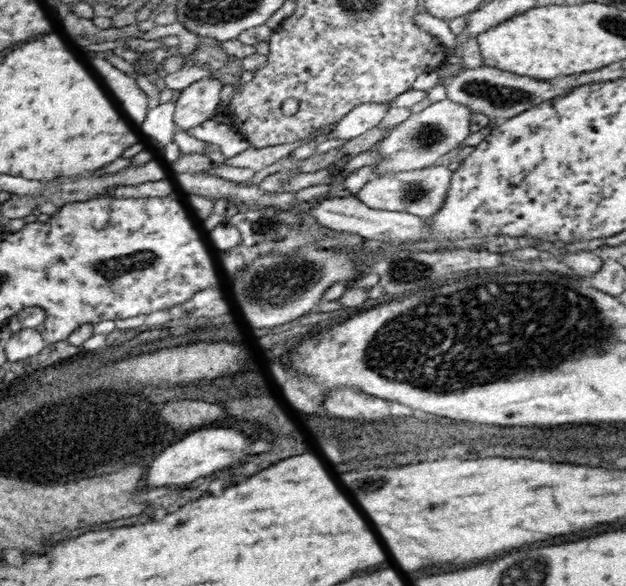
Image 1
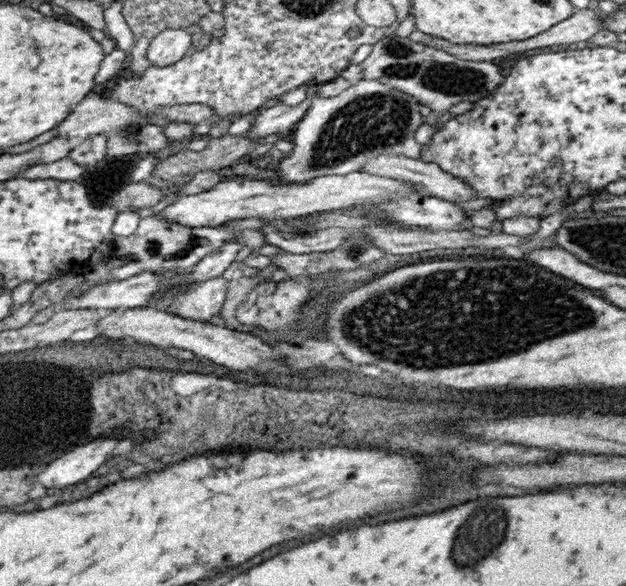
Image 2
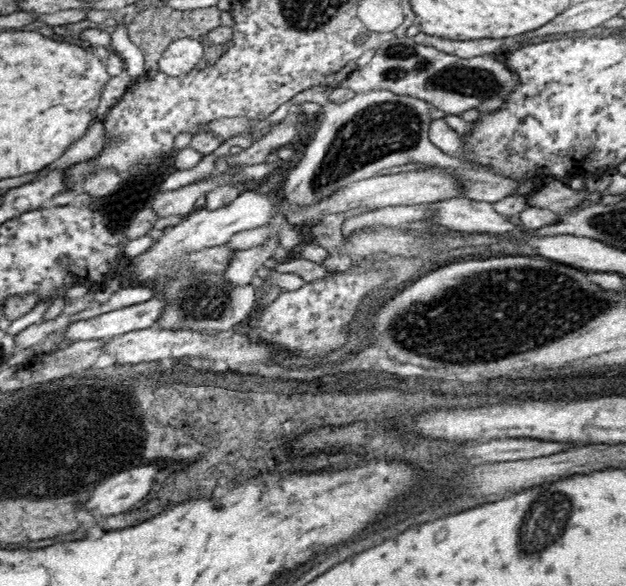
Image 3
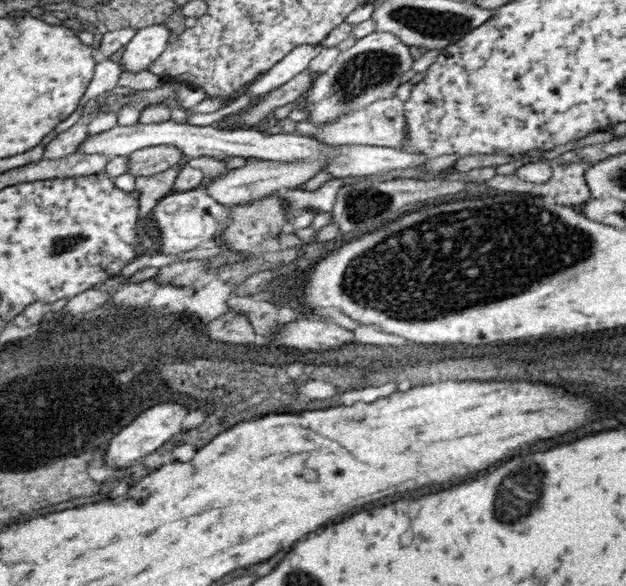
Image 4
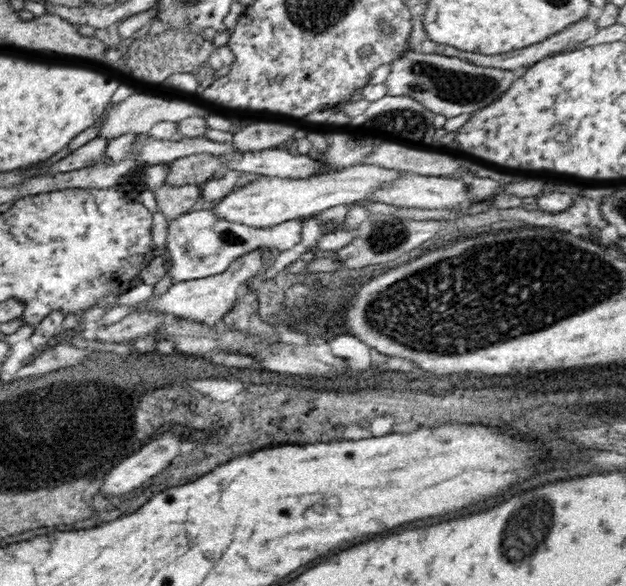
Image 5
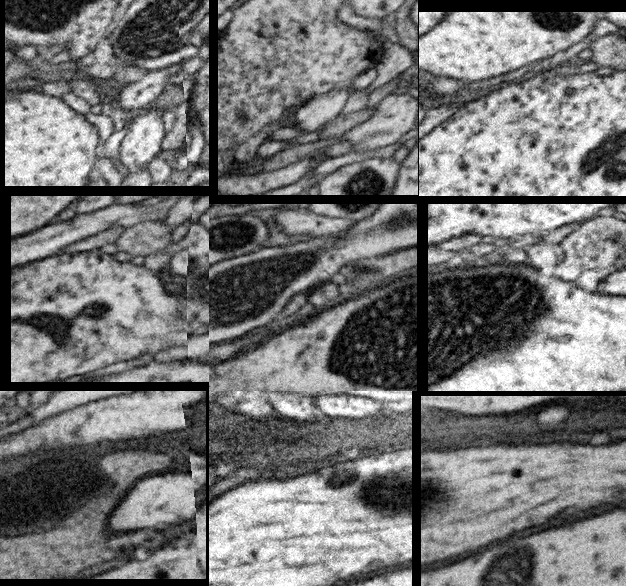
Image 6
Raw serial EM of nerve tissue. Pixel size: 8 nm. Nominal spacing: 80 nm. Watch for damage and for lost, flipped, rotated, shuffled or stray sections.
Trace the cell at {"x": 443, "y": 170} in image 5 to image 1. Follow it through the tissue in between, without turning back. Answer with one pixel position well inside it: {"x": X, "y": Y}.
{"x": 421, "y": 193}

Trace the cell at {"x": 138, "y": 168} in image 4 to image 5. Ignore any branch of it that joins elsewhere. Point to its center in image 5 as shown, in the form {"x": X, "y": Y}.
{"x": 195, "y": 169}

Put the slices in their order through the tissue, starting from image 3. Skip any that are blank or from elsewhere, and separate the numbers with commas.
3, 2, 5, 4, 1, 6

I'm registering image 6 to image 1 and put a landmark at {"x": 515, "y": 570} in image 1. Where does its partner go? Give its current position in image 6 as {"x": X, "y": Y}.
{"x": 507, "y": 554}

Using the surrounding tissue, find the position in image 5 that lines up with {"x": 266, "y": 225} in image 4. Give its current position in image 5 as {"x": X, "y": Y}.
{"x": 284, "y": 249}

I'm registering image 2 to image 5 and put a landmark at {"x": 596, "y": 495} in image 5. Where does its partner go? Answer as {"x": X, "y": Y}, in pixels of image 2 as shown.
{"x": 547, "y": 514}

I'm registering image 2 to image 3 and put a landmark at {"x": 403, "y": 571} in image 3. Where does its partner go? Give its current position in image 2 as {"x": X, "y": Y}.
{"x": 341, "y": 569}

